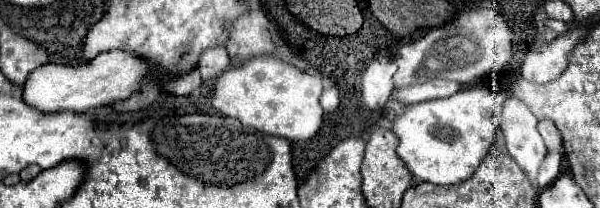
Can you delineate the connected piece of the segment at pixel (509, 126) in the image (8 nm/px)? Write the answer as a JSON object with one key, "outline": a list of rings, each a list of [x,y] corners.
{"outline":[[[510,95],[500,111],[500,129],[506,139],[506,149],[514,161],[526,171],[530,183],[536,187],[536,177],[542,161],[546,159],[546,145],[536,129],[538,119],[514,95]]]}

